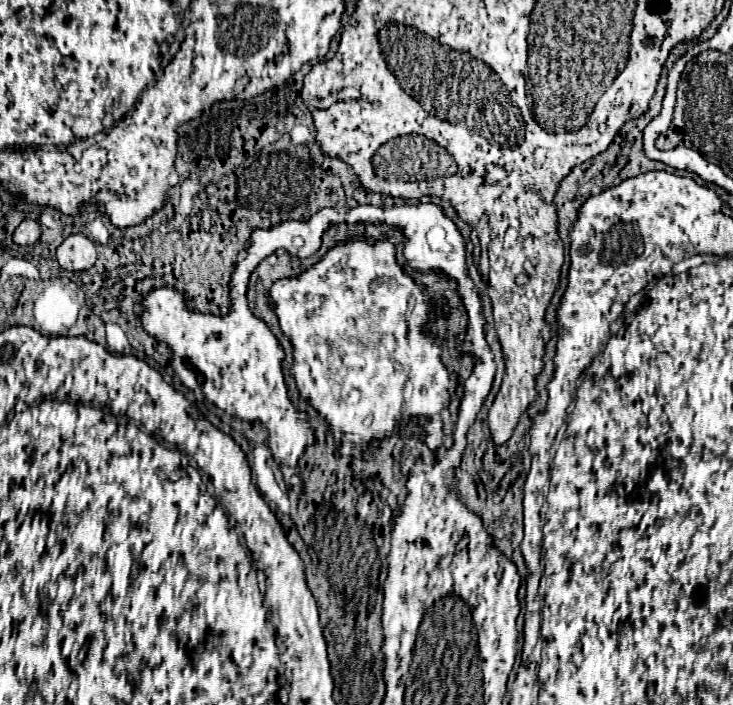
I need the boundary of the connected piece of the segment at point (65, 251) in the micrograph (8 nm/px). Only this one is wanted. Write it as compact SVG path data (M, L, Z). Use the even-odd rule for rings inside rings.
M71 234L59 248L57 248L57 260L63 270L79 272L89 270L97 260L97 250L93 240L89 240L83 234Z

